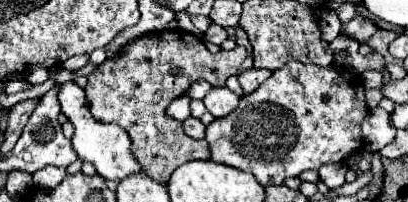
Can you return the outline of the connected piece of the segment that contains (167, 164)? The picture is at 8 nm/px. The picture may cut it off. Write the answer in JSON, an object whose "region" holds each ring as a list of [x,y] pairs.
{"region":[[[179,27],[145,33],[123,47],[119,55],[103,61],[85,85],[91,115],[99,123],[119,125],[131,139],[131,153],[141,165],[141,171],[151,179],[167,185],[171,173],[193,159],[209,159],[209,145],[191,139],[183,133],[179,121],[167,115],[167,107],[175,97],[187,93],[197,79],[209,81],[213,87],[223,87],[227,77],[237,75],[247,53],[241,45],[231,51],[209,53],[199,37]]]}

